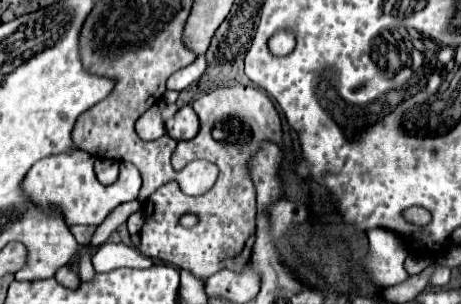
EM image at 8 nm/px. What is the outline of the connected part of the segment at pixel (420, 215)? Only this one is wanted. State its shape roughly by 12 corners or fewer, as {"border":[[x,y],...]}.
{"border":[[423,207],[405,209],[403,217],[409,223],[425,225],[431,213]]}

